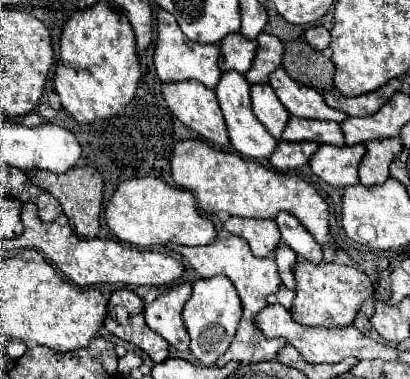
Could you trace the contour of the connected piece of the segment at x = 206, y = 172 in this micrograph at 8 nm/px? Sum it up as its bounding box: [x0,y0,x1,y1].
[170,140,334,246]

